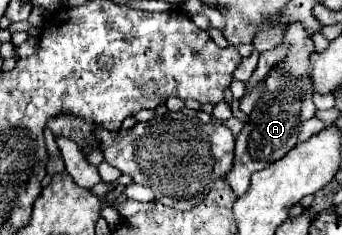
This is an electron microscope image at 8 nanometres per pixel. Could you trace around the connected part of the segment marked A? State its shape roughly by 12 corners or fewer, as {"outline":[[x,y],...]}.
{"outline":[[300,23],[288,25],[282,73],[236,137],[226,177],[236,197],[250,175],[294,149],[316,111],[306,85],[314,51]]}

